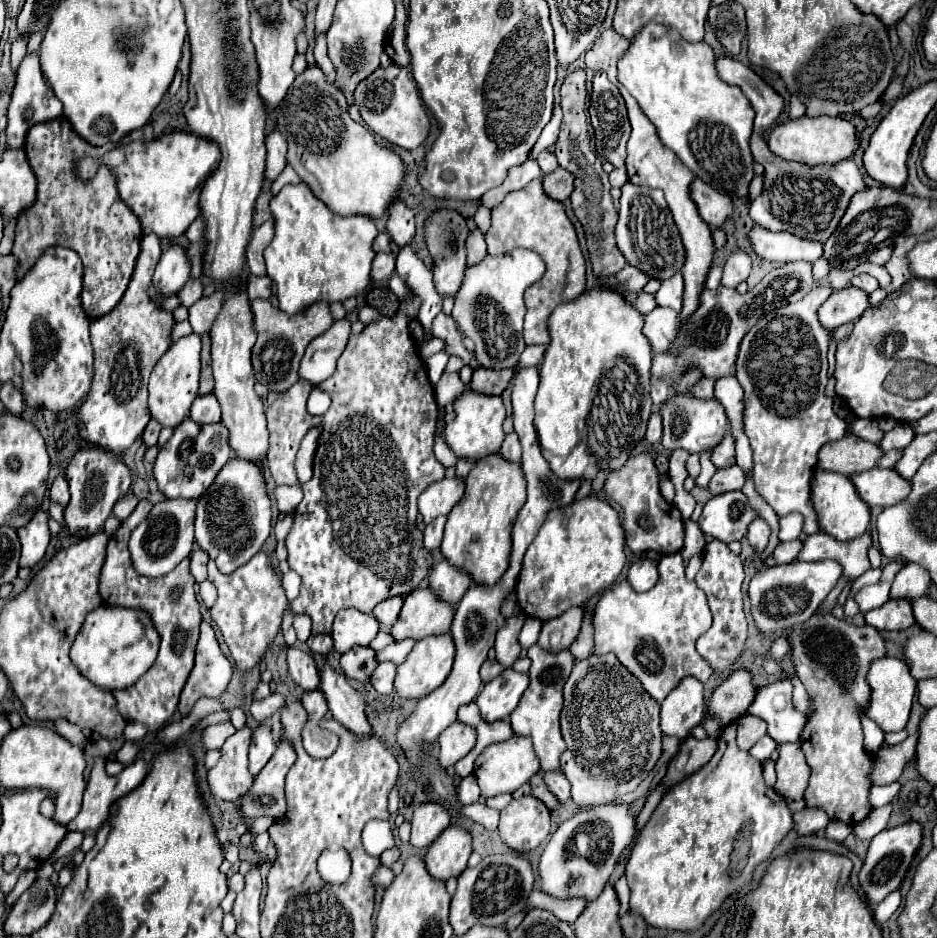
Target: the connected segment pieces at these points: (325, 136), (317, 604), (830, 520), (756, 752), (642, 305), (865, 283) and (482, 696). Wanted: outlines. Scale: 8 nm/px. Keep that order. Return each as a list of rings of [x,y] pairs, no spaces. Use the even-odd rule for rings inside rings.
[[[307,67],[295,77],[277,111],[277,129],[287,139],[287,161],[311,191],[335,213],[381,217],[403,181],[401,159],[377,145],[373,133],[349,117],[343,91],[325,81],[319,67]]]
[[[409,289],[409,293],[413,297],[401,301],[399,315],[393,319],[381,317],[365,325],[361,333],[353,333],[349,337],[349,343],[337,361],[335,373],[319,385],[333,397],[333,403],[325,415],[307,413],[307,395],[313,389],[309,381],[297,381],[267,409],[271,433],[271,449],[267,459],[275,483],[293,485],[297,481],[295,457],[299,445],[311,427],[323,429],[313,457],[313,477],[303,485],[305,497],[293,513],[293,527],[285,539],[289,567],[303,581],[301,593],[291,603],[291,609],[293,613],[305,613],[313,619],[313,635],[331,633],[333,619],[341,609],[353,607],[361,613],[371,613],[371,609],[387,597],[405,597],[409,591],[417,589],[433,565],[431,553],[423,547],[423,533],[417,531],[415,523],[417,497],[431,483],[445,477],[445,467],[433,455],[433,433],[439,417],[433,385],[427,377],[419,349],[409,333],[409,323],[417,317],[421,299],[413,293],[413,289]]]
[[[817,469],[813,479],[813,505],[819,515],[821,531],[829,533],[837,541],[855,539],[857,535],[863,535],[869,527],[869,507],[857,495],[857,489],[853,487],[851,479],[841,473],[827,473]]]
[[[765,735],[763,739],[759,739],[759,741],[751,747],[749,753],[751,753],[755,759],[765,761],[765,759],[769,759],[769,755],[771,755],[775,749],[777,749],[777,743],[775,743],[769,735]]]
[[[641,291],[639,295],[637,295],[637,299],[635,299],[635,303],[633,303],[633,307],[639,311],[639,313],[647,313],[647,311],[651,311],[651,309],[655,309],[655,299],[653,299],[653,295],[649,295],[649,293],[645,293],[645,291]]]
[[[863,273],[863,275],[857,275],[857,277],[853,277],[851,285],[859,287],[859,289],[863,289],[863,291],[867,291],[867,293],[871,293],[871,291],[875,291],[875,289],[879,287],[877,279],[875,279],[875,277],[871,277],[871,275],[865,275],[865,273]]]
[[[505,669],[499,677],[489,681],[475,699],[479,705],[481,719],[487,723],[507,719],[511,711],[519,705],[519,699],[527,685],[529,677],[525,673]]]

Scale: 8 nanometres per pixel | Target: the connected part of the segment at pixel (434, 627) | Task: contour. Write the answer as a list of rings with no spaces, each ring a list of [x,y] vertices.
[[[417,589],[407,595],[397,621],[391,627],[391,637],[395,641],[403,639],[423,639],[429,635],[443,635],[453,623],[455,609],[439,601],[431,589]]]

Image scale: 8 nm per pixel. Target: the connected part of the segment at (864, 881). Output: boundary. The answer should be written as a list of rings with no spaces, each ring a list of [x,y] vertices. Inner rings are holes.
[[[915,821],[897,825],[897,827],[891,827],[891,829],[883,829],[881,833],[877,833],[871,839],[871,845],[867,849],[863,867],[859,871],[859,885],[861,885],[861,889],[865,891],[865,895],[871,903],[879,903],[891,891],[899,889],[899,885],[905,877],[905,871],[907,871],[919,843],[921,843],[921,825],[915,823]]]

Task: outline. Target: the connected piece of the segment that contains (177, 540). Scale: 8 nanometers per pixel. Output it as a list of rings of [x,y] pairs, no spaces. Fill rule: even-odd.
[[[167,499],[157,503],[149,517],[133,531],[129,549],[133,557],[133,565],[141,575],[147,577],[161,577],[173,571],[193,549],[193,521],[195,521],[195,501],[185,499]]]

